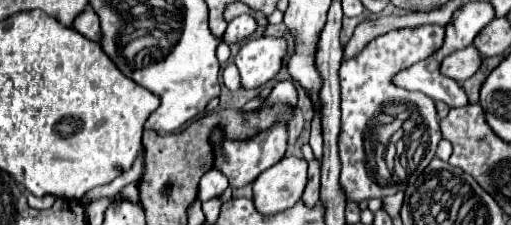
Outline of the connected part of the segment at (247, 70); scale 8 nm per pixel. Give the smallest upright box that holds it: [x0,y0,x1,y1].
[235,37,287,89]

